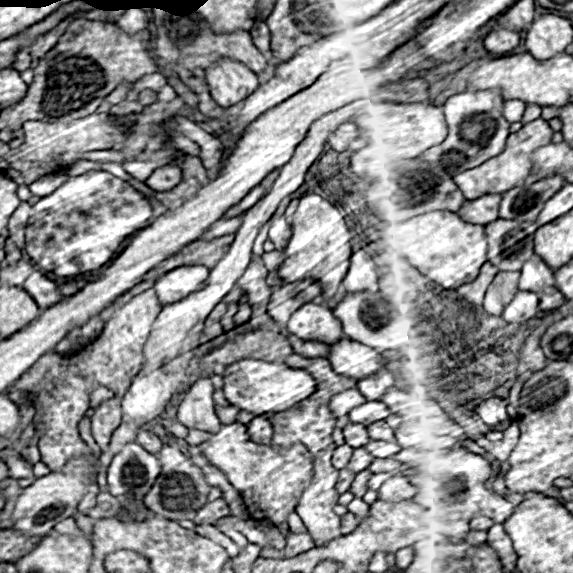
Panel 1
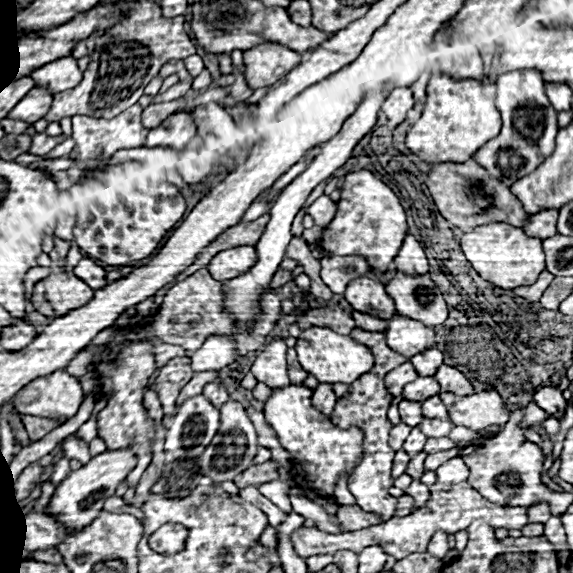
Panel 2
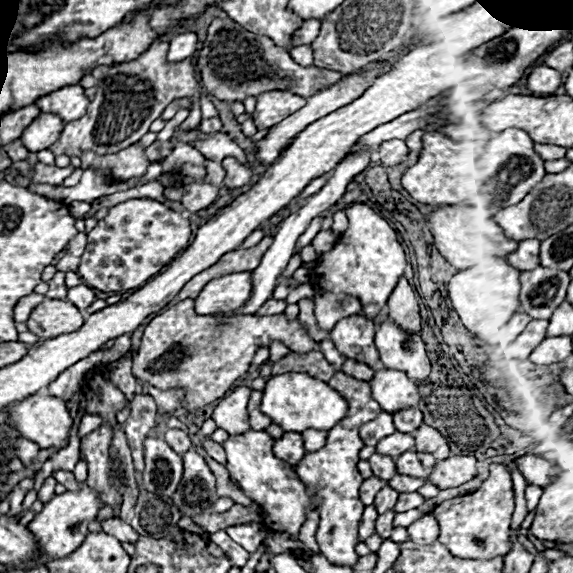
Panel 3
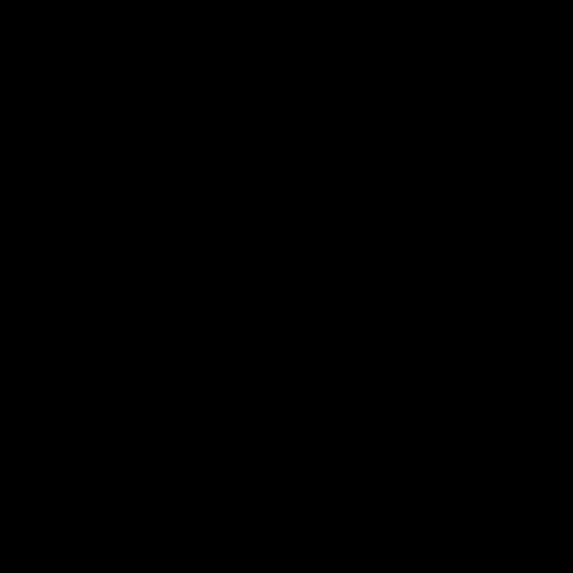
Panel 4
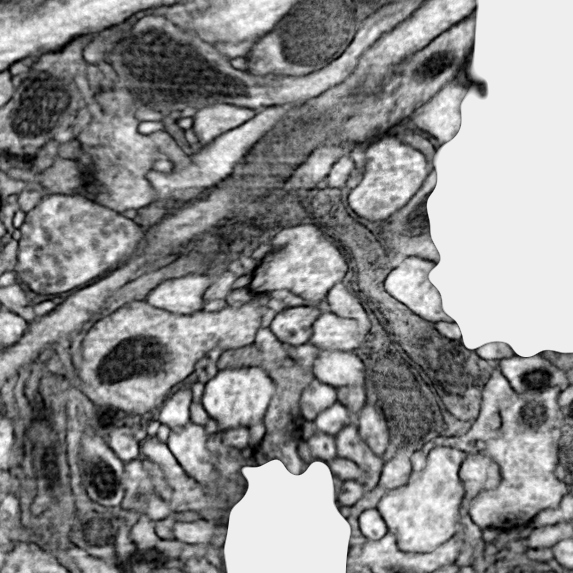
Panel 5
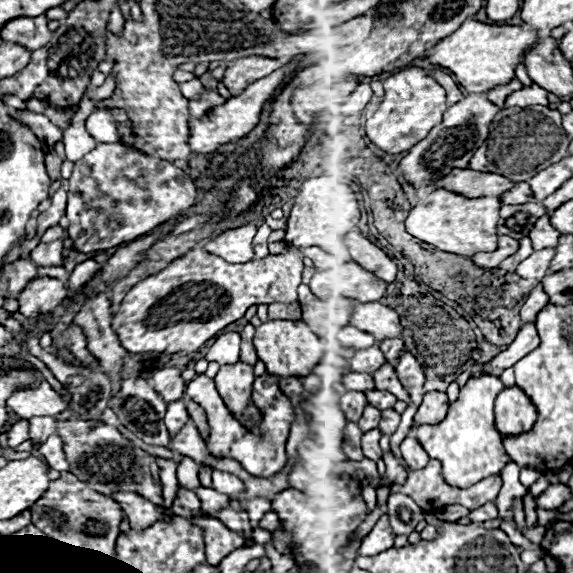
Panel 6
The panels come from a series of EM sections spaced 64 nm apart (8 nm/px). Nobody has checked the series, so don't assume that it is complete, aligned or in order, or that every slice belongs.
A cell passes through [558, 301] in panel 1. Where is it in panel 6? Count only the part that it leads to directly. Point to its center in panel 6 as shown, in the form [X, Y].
[567, 256]

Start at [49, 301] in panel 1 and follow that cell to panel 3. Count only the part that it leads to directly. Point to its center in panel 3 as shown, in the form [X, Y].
[81, 296]

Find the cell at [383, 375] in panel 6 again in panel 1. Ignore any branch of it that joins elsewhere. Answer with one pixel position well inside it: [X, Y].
[380, 431]

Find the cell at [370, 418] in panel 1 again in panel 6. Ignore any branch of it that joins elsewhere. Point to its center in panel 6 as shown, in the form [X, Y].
[367, 360]

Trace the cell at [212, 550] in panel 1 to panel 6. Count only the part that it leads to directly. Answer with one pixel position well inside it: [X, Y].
[167, 552]

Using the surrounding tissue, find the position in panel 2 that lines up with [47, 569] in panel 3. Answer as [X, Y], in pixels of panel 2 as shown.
[58, 549]

